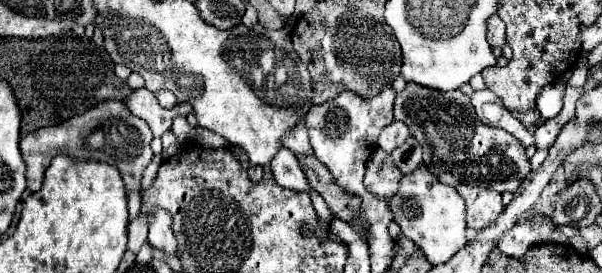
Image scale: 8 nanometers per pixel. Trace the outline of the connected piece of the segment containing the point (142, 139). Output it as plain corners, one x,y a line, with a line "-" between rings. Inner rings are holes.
122,101
100,103
92,109
88,109
88,113
76,115
60,125
44,127
44,129
38,129
36,133
28,133
20,141
22,157
28,167
28,173
26,173
28,189
38,191
42,187
44,171
48,169
52,157
60,155
60,153
68,155
72,159
90,159
90,161
102,161
102,163
114,165
120,169
128,191
140,189
140,177
152,161
150,141
152,141
152,131
148,129
148,123
138,117
132,117
132,113
122,105
-
122,115
124,115
124,119
122,119
-
98,129
100,129
100,149
94,149
94,147
90,149
90,145
88,145
90,133
96,133
-
106,147
108,147
108,157
106,157

